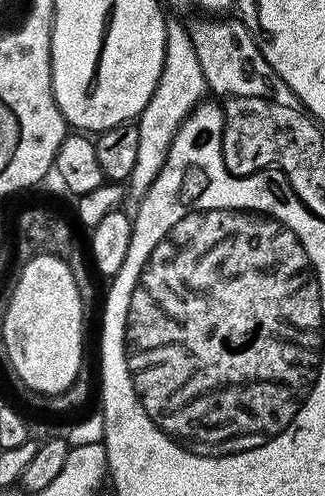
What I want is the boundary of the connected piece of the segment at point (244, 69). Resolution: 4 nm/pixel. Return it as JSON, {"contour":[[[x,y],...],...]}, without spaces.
{"contour":[[[202,17],[188,30],[191,42],[198,57],[198,63],[204,73],[206,86],[213,96],[224,91],[232,93],[254,93],[254,95],[268,95],[280,101],[298,100],[295,92],[288,87],[284,79],[272,70],[263,52],[260,51],[253,35],[248,31],[241,18],[238,17]]]}

